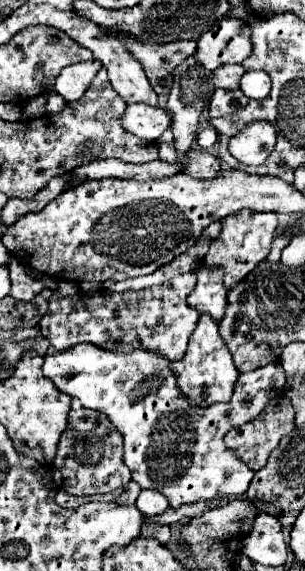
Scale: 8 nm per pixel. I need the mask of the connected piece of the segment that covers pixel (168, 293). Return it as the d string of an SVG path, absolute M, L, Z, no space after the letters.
M196 273L178 275L158 287L142 291L112 293L106 289L94 293L76 293L74 297L52 295L48 299L48 319L40 323L40 333L52 343L52 347L66 351L78 343L90 343L108 351L134 351L146 349L168 361L182 359L186 353L188 337L194 333L198 313L188 307L186 299L194 291Z

